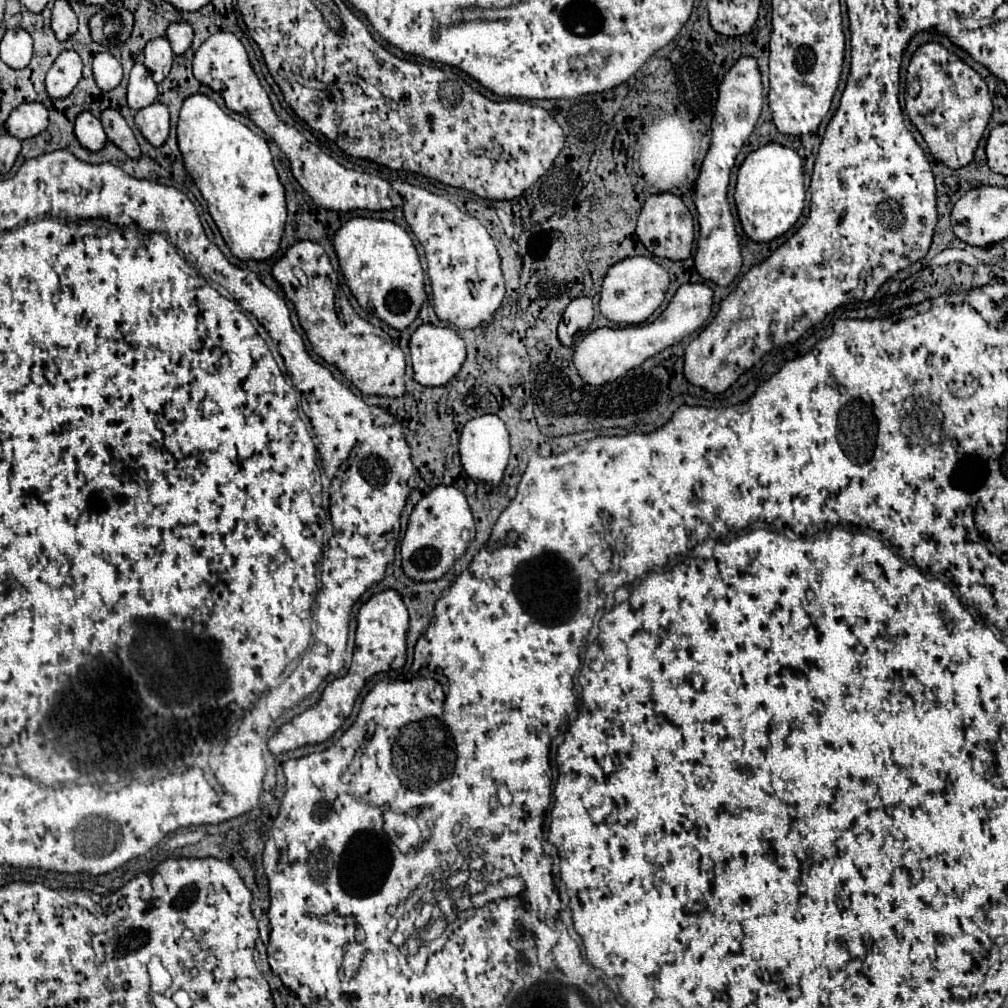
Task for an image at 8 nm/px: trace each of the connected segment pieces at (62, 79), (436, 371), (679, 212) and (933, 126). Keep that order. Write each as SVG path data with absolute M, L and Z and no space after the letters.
M64 50L46 74L46 90L56 98L68 96L82 78L82 58L74 50Z
M422 324L410 338L410 358L414 364L414 380L418 384L444 386L460 372L462 362L466 358L466 344L452 328Z
M666 192L666 194L656 194L650 196L638 216L636 224L636 236L640 242L646 246L648 252L652 252L658 258L670 258L670 260L686 260L692 250L692 240L694 240L694 224L692 224L692 214L684 206L684 202Z
M924 44L910 60L906 84L906 112L928 144L930 154L952 170L968 166L992 116L986 82L940 44Z

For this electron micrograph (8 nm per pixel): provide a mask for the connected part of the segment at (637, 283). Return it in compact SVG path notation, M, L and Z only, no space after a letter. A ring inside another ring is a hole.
M634 256L616 262L610 266L610 270L604 276L602 288L600 288L600 312L610 322L616 324L642 324L646 322L654 310L664 302L664 294L668 288L668 272L656 264L652 258Z

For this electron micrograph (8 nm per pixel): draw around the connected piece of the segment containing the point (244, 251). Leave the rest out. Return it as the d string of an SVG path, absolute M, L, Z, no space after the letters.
M190 96L178 120L178 146L224 242L238 260L268 260L280 248L286 226L286 196L266 140L222 112L208 96Z

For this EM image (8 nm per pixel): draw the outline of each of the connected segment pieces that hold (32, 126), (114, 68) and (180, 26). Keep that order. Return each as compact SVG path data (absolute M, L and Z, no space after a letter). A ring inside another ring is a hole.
M42 102L20 104L6 120L6 132L24 140L40 134L48 126L48 108Z
M110 52L98 54L92 62L92 72L94 72L94 80L102 90L112 90L120 84L122 80L122 64L120 60L116 60Z
M176 22L176 24L168 26L166 38L170 40L174 54L184 54L190 48L192 40L194 40L194 30L186 22Z

